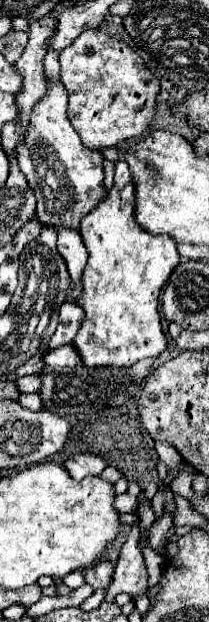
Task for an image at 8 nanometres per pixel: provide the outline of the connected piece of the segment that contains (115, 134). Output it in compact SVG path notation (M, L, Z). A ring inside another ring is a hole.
M89 27L77 37L77 41L73 41L73 45L61 51L59 63L61 63L61 81L69 93L67 117L73 123L85 147L89 149L115 147L121 141L139 137L151 125L151 119L155 115L155 99L159 93L159 81L143 65L143 59L139 57L139 53L133 51L125 41L117 37L109 37L107 33Z

